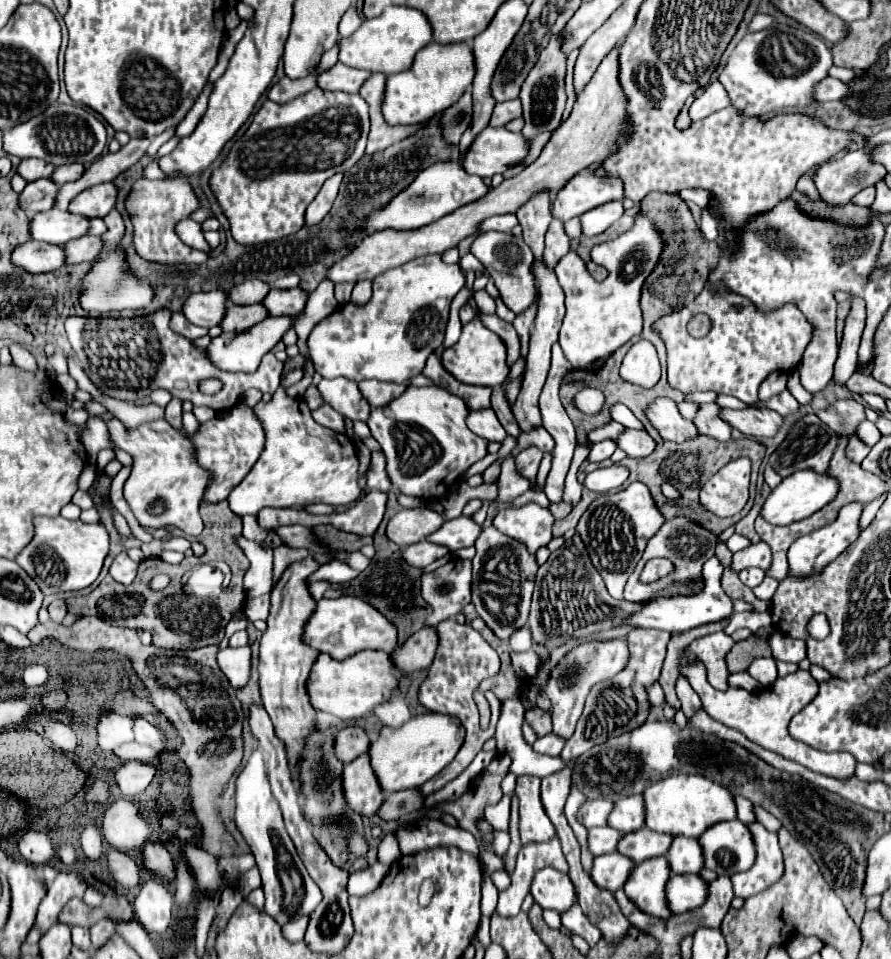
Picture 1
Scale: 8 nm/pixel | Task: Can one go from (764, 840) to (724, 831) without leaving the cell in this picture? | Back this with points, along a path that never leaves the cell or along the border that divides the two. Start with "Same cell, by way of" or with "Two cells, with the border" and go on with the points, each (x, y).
Two cells, with the border (730, 877), (739, 872), (750, 870), (751, 866), (754, 866), (755, 863), (756, 850), (754, 839), (752, 839), (747, 825)

